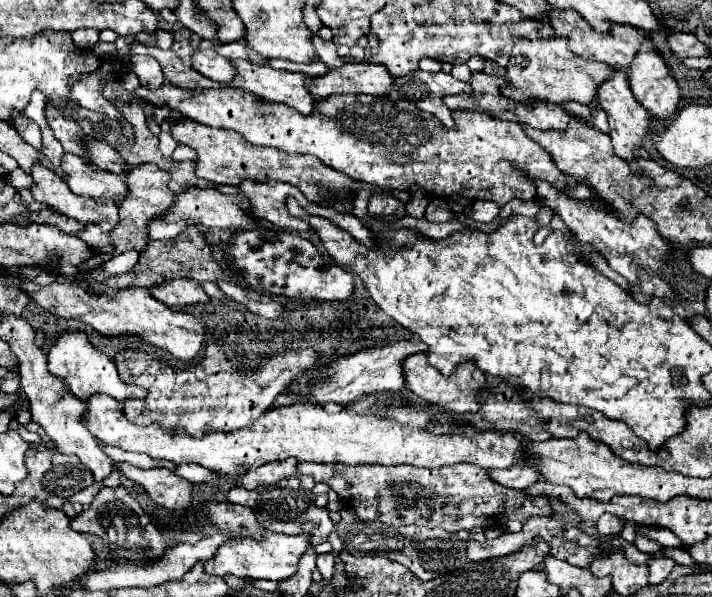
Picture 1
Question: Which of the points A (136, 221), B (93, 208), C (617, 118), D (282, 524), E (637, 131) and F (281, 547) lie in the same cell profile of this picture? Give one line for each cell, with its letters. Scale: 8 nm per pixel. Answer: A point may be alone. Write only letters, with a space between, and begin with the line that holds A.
A
B
C E
D
F

